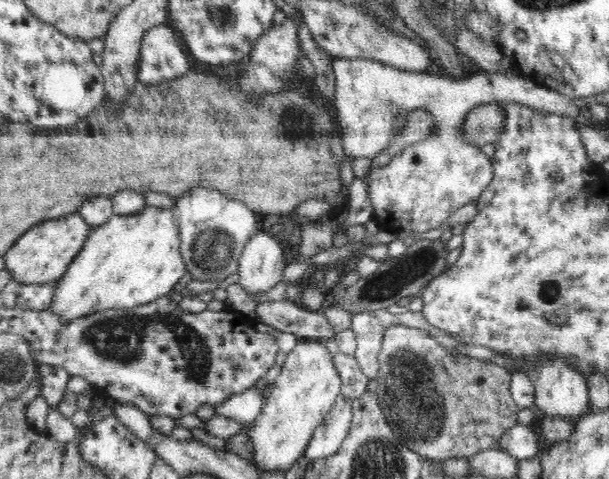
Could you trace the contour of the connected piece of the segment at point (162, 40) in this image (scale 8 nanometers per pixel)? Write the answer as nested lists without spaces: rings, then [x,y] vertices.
[[[168,20],[145,32],[136,64],[138,81],[150,86],[186,74],[190,68],[189,52],[180,46],[178,33]]]

